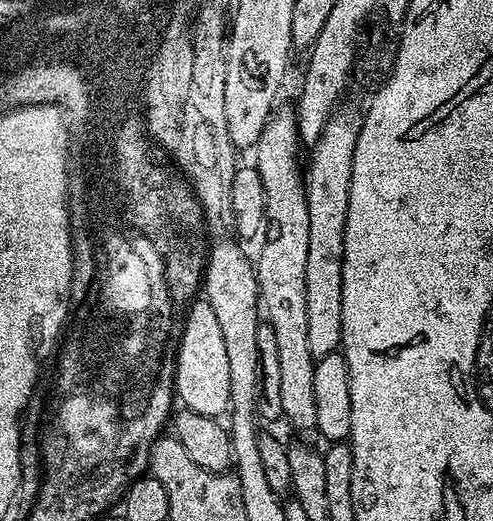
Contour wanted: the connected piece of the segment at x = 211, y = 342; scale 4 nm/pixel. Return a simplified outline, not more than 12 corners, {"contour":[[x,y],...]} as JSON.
{"contour":[[212,306],[186,310],[176,396],[196,414],[230,406],[228,354]]}

